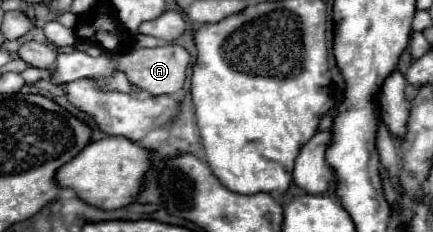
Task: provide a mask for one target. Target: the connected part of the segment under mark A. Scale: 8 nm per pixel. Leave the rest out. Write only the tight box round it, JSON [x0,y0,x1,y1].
[117,44,189,96]

